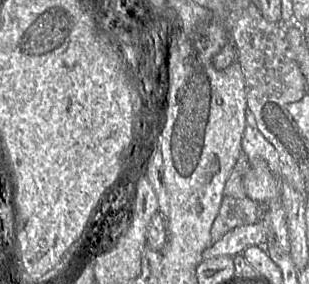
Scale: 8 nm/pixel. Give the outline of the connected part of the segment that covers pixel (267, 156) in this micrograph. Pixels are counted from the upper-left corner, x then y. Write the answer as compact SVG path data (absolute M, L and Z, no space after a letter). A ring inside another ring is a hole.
M246 109L246 124L242 138L242 150L248 160L263 160L270 170L279 176L279 158L275 147L259 131L254 115Z

